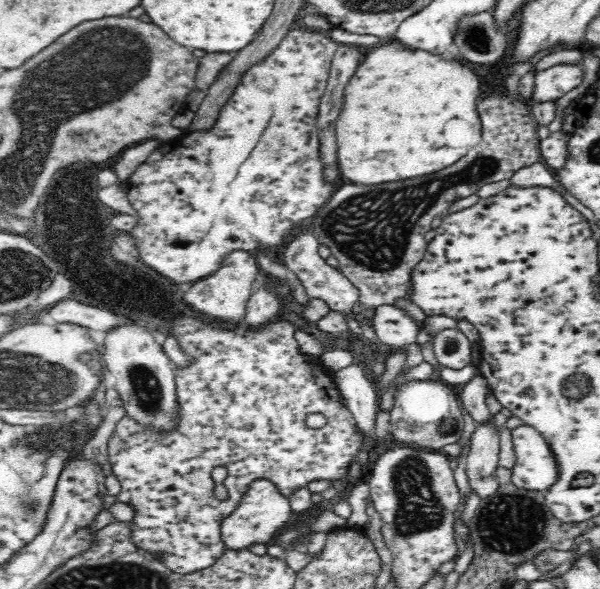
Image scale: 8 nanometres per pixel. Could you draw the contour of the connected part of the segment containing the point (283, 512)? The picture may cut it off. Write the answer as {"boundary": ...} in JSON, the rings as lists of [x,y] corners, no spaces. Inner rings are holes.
{"boundary":[[[268,478],[254,479],[238,500],[239,504],[221,521],[224,544],[231,549],[248,549],[251,544],[270,544],[276,534],[290,521],[291,505]]]}

